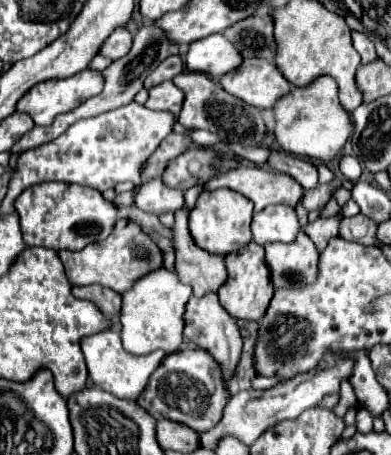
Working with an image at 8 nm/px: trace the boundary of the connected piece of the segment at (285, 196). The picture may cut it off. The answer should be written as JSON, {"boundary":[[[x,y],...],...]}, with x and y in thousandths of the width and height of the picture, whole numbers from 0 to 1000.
{"boundary":[[[609,367],[573,385],[542,389],[522,420],[547,420],[558,411],[583,411],[619,424],[650,446],[650,464],[670,464],[685,451],[742,451],[752,455],[772,433],[772,411],[726,380],[685,380],[660,367]]]}

